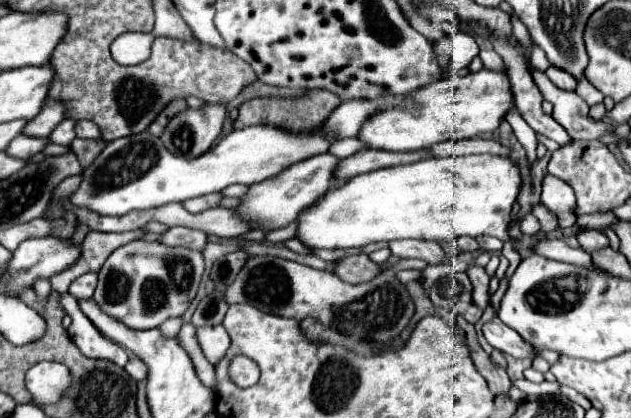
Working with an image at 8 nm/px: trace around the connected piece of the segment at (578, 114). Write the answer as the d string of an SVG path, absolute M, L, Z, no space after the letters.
M531 66L531 76L537 88L541 90L543 98L549 100L553 108L553 118L569 132L573 140L599 140L605 134L611 134L615 126L607 122L593 120L589 116L589 104L577 94L577 92L565 92L559 90L545 72Z

